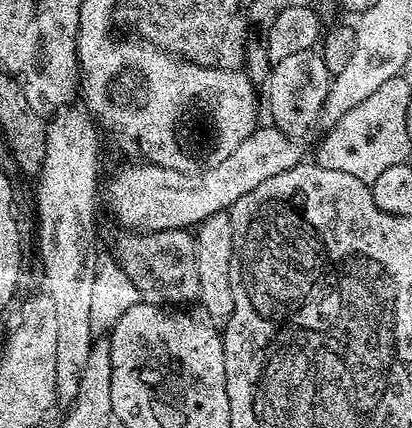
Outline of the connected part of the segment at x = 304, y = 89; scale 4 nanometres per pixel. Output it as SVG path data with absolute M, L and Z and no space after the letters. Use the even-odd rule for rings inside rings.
M315 49L306 52L297 52L294 56L286 56L286 60L278 60L270 70L266 79L268 85L268 106L266 102L266 110L272 113L271 121L276 129L287 134L293 140L300 140L303 134L308 134L316 126L316 121L321 121L324 112L324 101L328 95L328 87L330 85L330 75L324 57Z

